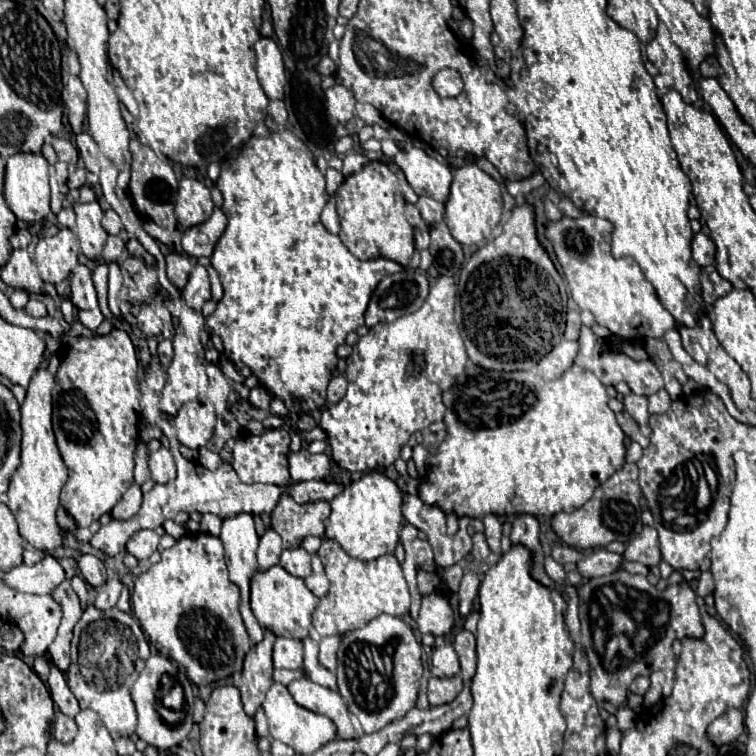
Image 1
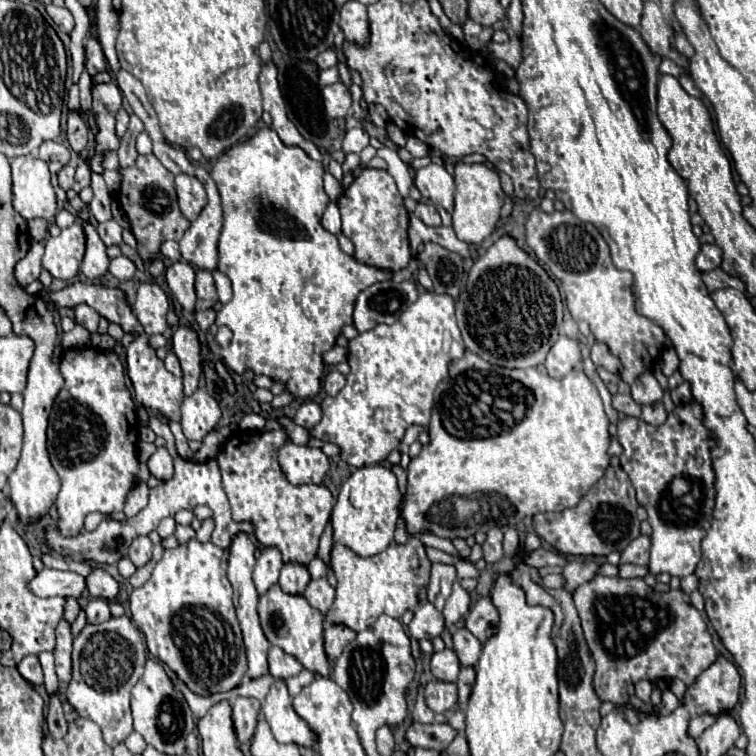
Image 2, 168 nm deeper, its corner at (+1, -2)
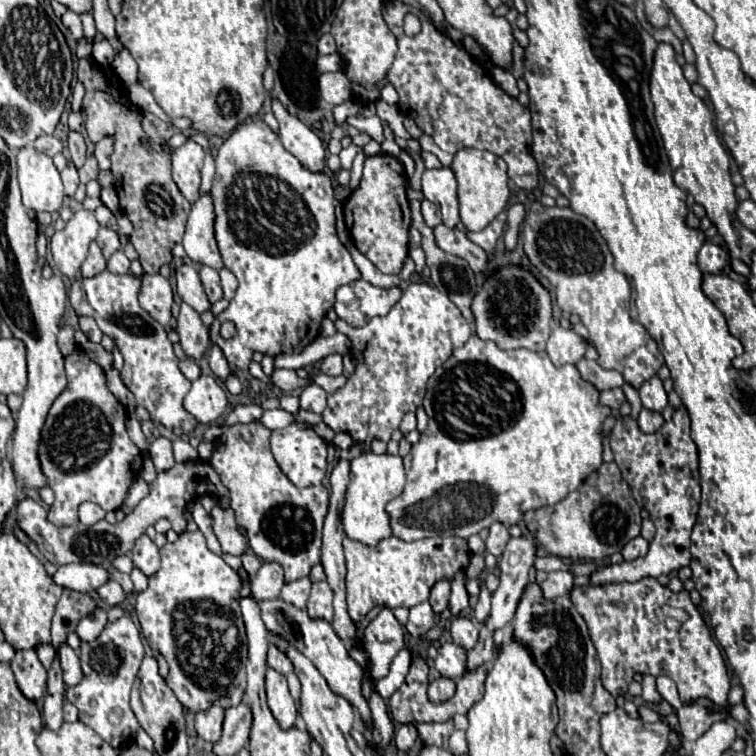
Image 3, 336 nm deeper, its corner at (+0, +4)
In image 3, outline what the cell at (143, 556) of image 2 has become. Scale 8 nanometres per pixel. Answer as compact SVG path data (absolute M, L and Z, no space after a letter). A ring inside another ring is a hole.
M143 534L137 540L135 548L131 550L131 558L133 558L133 564L139 570L143 570L147 576L151 576L159 570L159 548L147 534Z

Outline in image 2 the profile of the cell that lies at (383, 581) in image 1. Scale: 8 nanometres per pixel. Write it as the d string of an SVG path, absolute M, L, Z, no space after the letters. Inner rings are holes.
M410 536L406 544L392 544L384 552L362 558L350 548L334 544L332 548L332 570L336 574L336 600L326 614L328 622L344 622L354 632L366 630L380 614L388 614L396 620L402 618L406 610L418 608L418 590L430 580L430 560L426 556L424 544Z

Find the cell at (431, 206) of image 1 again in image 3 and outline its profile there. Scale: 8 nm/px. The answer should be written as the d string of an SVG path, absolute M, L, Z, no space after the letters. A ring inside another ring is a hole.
M423 200L423 202L421 202L421 214L423 214L423 218L425 218L427 226L435 228L437 224L441 224L441 210L439 210L433 202Z

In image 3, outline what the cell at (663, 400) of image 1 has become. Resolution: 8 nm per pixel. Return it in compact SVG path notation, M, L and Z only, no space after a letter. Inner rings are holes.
M641 408L641 414L639 414L637 422L639 422L639 428L643 432L657 432L663 426L665 420L659 412L649 412L647 408Z

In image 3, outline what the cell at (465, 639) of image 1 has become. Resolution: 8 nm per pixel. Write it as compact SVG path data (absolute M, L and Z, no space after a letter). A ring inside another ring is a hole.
M457 616L451 620L449 632L451 632L453 642L465 650L471 650L479 640L479 626L473 620L463 618L463 616Z

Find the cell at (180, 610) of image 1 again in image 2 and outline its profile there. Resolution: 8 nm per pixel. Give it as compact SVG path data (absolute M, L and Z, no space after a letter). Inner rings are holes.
M196 538L180 544L174 550L164 550L162 560L152 572L152 578L142 588L136 588L132 592L130 610L134 624L146 638L150 654L164 662L194 694L212 696L216 692L228 692L240 686L248 664L236 610L232 606L232 586L226 578L224 550L220 550L212 542L202 544Z

